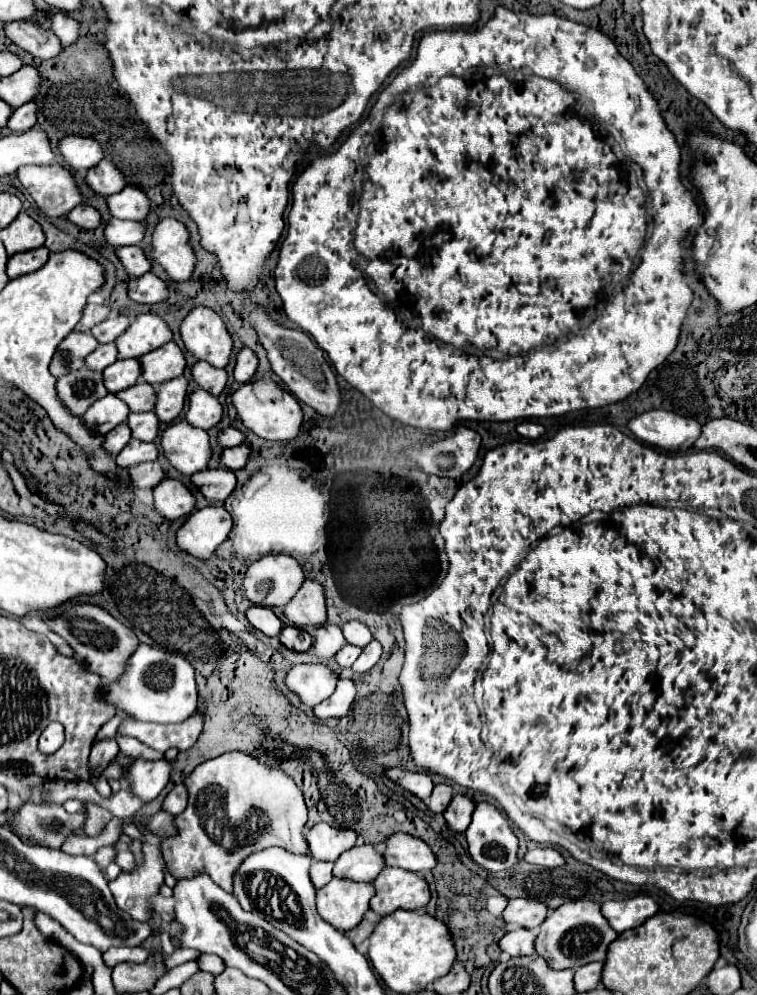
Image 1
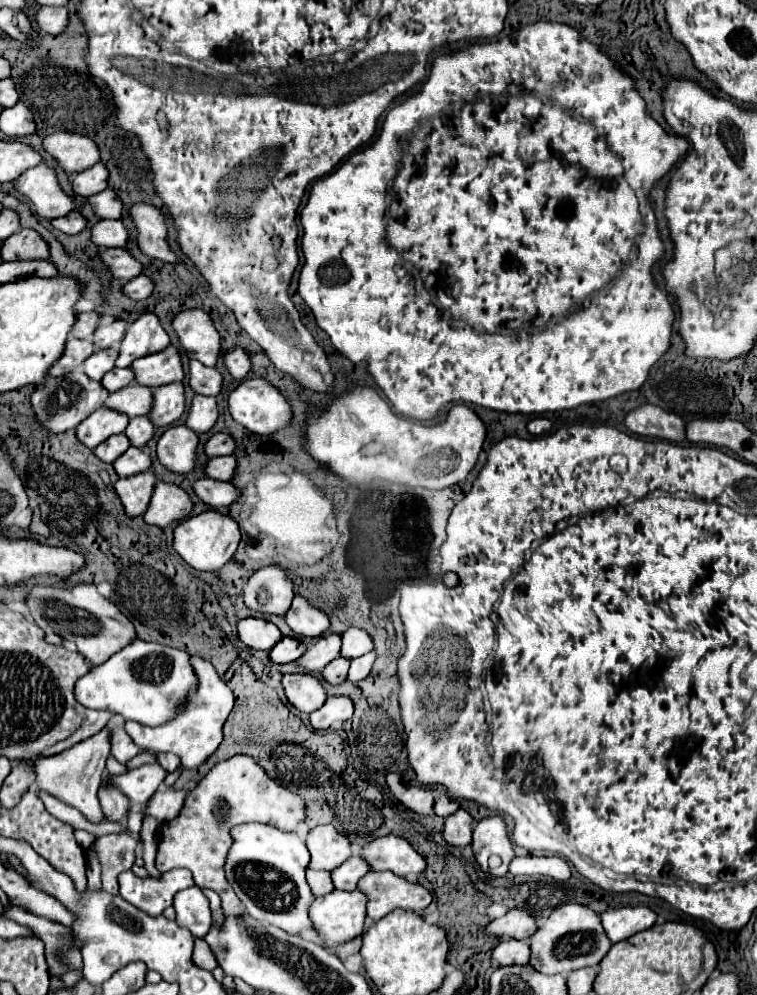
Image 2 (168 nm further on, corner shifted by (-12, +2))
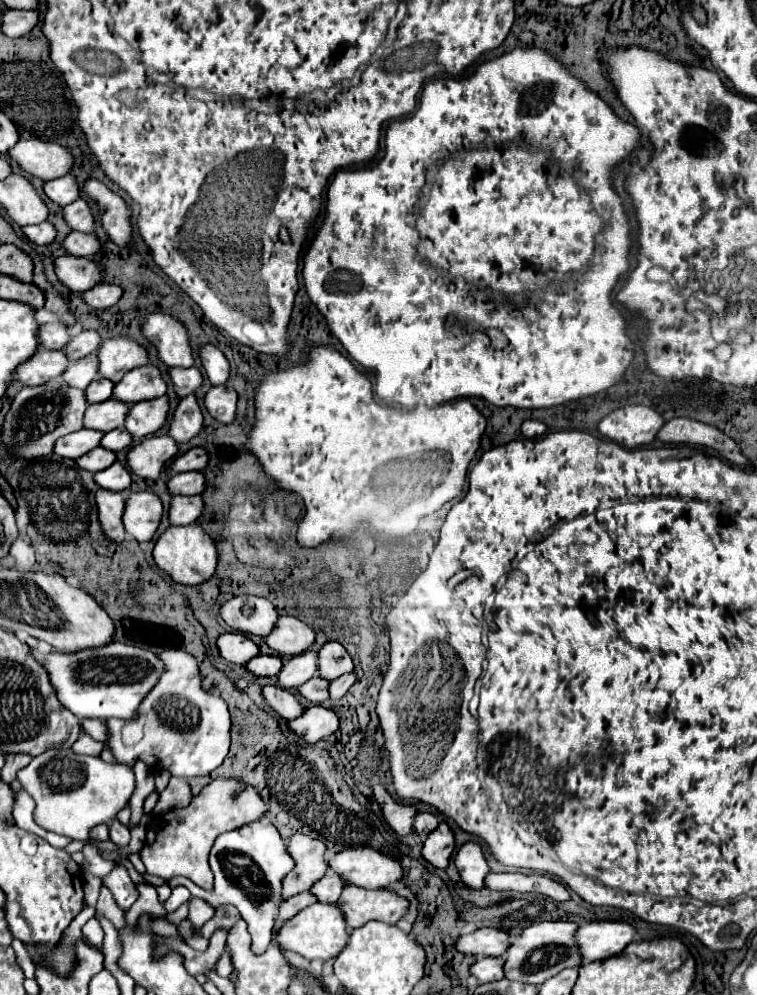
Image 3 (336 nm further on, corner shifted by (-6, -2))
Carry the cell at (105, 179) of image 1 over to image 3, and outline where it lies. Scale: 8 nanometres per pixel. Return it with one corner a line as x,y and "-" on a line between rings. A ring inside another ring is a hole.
65,175
65,177
59,177
59,179
47,181
43,185
43,191
53,203
57,203
61,207
73,203
79,197
79,187
77,187
73,175

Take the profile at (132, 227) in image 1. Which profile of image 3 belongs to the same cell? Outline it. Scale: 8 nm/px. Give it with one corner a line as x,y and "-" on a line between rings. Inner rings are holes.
71,231
71,233
63,239
63,249
65,249
67,255
91,257
93,253
99,251
99,239
97,239
95,233

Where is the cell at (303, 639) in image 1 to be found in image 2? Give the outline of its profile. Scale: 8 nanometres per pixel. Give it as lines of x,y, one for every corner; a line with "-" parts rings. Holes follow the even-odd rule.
283,637
271,651
269,651
269,657
273,659
273,663
291,663
291,661
297,661
303,653
305,653
305,645
299,643
297,639
293,637

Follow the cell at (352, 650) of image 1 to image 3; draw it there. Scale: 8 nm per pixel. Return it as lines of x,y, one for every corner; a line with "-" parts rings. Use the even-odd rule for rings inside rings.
313,677
313,679
309,679
309,681
305,681
301,687
297,687
297,691
299,691
299,695
303,695
309,703
323,703
323,701
327,701
329,699
329,681
325,681
325,679
317,679
317,677

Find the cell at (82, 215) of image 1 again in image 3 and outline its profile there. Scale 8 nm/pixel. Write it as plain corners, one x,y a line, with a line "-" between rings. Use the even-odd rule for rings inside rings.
47,221
39,223
39,225
29,225
29,227
23,227
23,233
25,237
35,243
35,245
49,245
53,239
55,239
55,227
49,225

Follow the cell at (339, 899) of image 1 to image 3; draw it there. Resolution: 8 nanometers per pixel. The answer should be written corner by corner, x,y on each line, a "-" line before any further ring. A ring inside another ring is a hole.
313,903
313,905
305,907
293,919
283,923
279,933
275,935
275,941
281,949
299,953
301,957
305,957
309,961
313,961
313,959
327,961
327,959
337,957
341,953
341,949
345,947
347,939
349,939
349,933
345,927
345,917
341,915
339,907
337,905
325,905
325,903

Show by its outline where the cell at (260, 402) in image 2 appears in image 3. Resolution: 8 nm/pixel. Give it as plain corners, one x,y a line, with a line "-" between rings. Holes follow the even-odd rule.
223,385
219,387
211,387
205,397
203,397
205,409
209,411
211,417
215,417
221,423
231,423
233,415
235,415
235,403
237,403
237,395
233,389
227,389

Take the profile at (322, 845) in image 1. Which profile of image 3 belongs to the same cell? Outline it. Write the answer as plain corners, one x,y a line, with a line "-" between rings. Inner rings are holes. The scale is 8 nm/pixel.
295,833
287,843
287,851
295,861
295,867
281,881
283,901
311,889
313,883
319,881
325,875
325,871
329,869
325,857
323,857
325,845
317,839
311,839
303,833

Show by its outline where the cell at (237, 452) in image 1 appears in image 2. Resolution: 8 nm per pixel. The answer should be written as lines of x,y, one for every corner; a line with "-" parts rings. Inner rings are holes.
223,455
223,457
209,459
209,463
205,467
205,473
207,473
207,477
219,479
219,481
231,481
233,475
235,475
235,467
237,467
235,457
233,455

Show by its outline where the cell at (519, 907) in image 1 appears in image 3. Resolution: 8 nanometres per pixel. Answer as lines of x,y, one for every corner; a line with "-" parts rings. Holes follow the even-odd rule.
487,927
459,937
455,947
463,955
503,957
503,953
509,949
509,943
511,943
511,937
505,935
505,931
493,931
491,927

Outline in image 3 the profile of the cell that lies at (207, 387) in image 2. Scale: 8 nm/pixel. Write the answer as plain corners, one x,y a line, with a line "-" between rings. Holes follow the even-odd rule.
195,367
169,369
169,377
171,377
171,383
173,383
173,389
175,389
177,397
185,397
185,395
193,393
203,383
203,377
201,377
199,369
195,369

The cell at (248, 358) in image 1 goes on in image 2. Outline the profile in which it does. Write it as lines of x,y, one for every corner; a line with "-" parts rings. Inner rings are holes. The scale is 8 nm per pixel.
235,347
233,351
227,351
225,353
225,365
229,369
229,373
235,377
235,379
245,379
247,373
251,371
251,359
249,359
249,353
241,347

